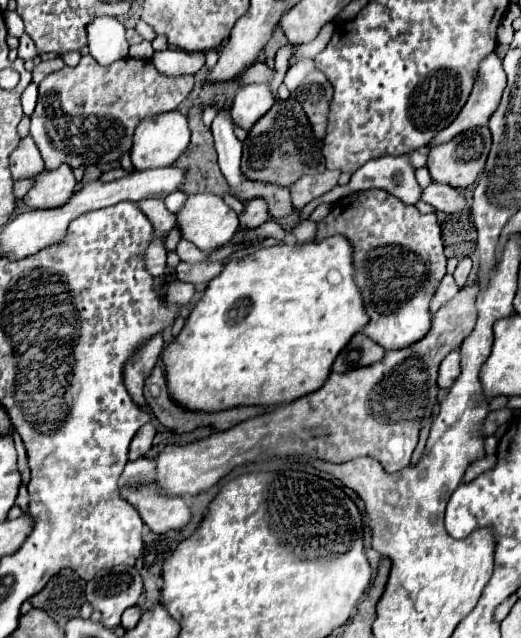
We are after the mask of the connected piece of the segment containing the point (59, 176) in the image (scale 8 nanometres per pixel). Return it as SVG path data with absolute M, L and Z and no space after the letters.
M66 163L56 167L54 171L44 169L40 175L34 177L32 189L24 195L24 203L30 209L50 209L64 205L70 195L74 195L74 173Z

